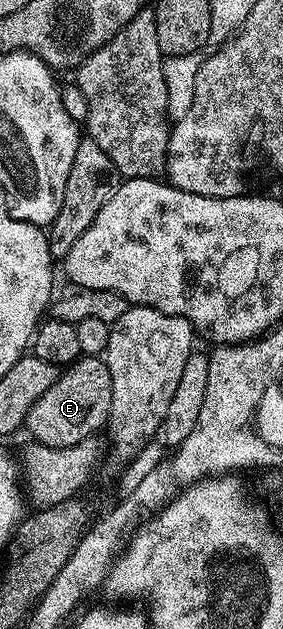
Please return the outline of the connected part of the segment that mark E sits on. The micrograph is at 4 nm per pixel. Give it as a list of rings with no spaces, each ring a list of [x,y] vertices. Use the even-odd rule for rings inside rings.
[[[86,355],[70,363],[58,374],[55,385],[31,405],[25,418],[24,430],[30,431],[32,438],[48,447],[75,445],[84,439],[94,438],[97,430],[109,421],[111,409],[111,373],[104,358]]]

